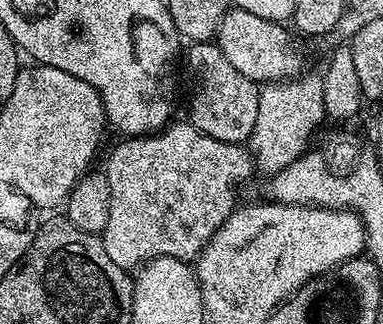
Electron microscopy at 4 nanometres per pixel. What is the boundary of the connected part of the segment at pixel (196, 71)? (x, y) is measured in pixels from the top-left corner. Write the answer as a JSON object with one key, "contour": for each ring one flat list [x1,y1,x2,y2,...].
{"contour":[[217,42,190,43,184,51,186,87,190,90,188,121,200,133,216,137,216,141,245,144,256,122,259,108,259,84,240,73,220,53]]}

